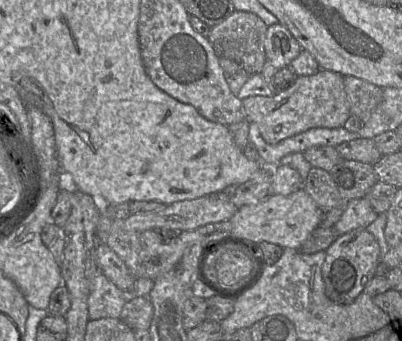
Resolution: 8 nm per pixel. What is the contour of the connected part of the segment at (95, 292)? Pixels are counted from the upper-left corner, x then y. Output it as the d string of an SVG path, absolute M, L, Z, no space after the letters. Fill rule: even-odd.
M99 271L91 281L88 297L89 319L120 318L126 302L126 293Z

